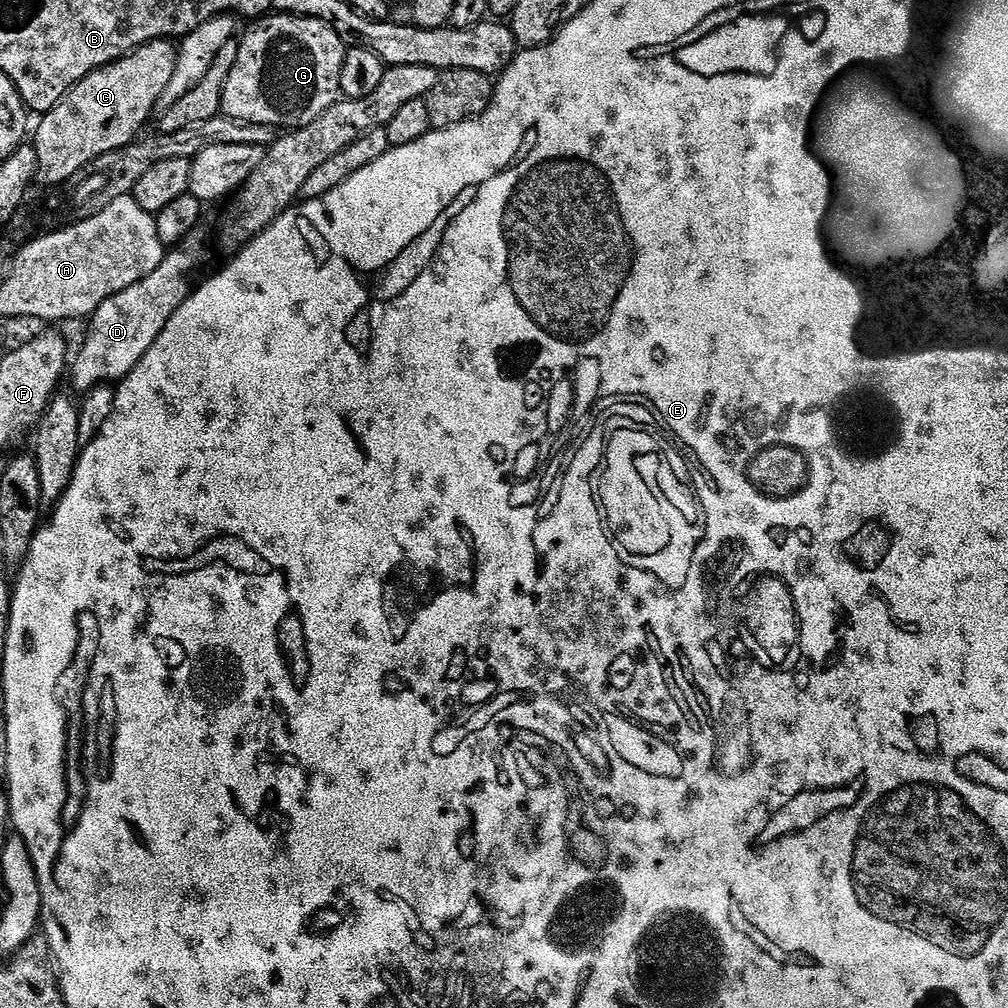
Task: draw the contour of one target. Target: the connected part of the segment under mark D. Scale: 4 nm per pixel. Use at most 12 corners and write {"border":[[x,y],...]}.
{"border":[[189,231],[152,274],[106,298],[70,364],[86,394],[123,380],[208,256]]}

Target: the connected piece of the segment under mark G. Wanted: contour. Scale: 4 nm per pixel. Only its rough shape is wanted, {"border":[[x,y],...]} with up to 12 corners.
{"border":[[309,16],[239,37],[221,113],[301,128],[341,95],[346,45]]}

